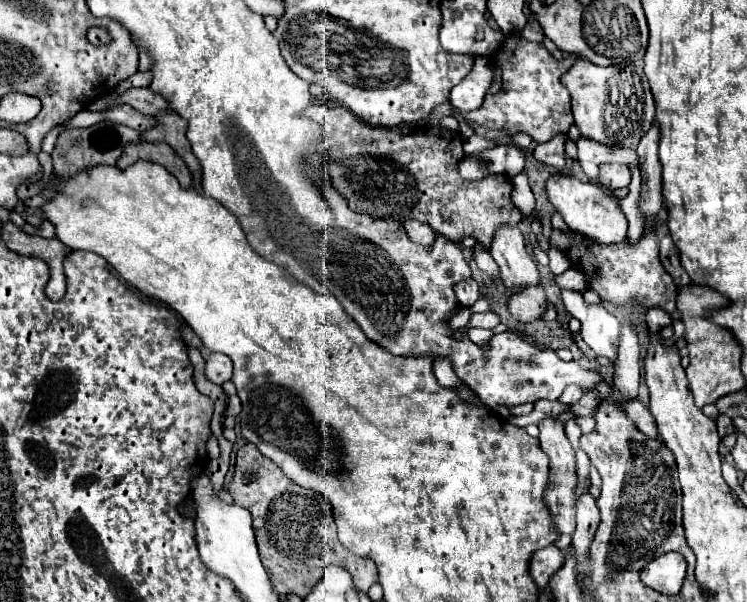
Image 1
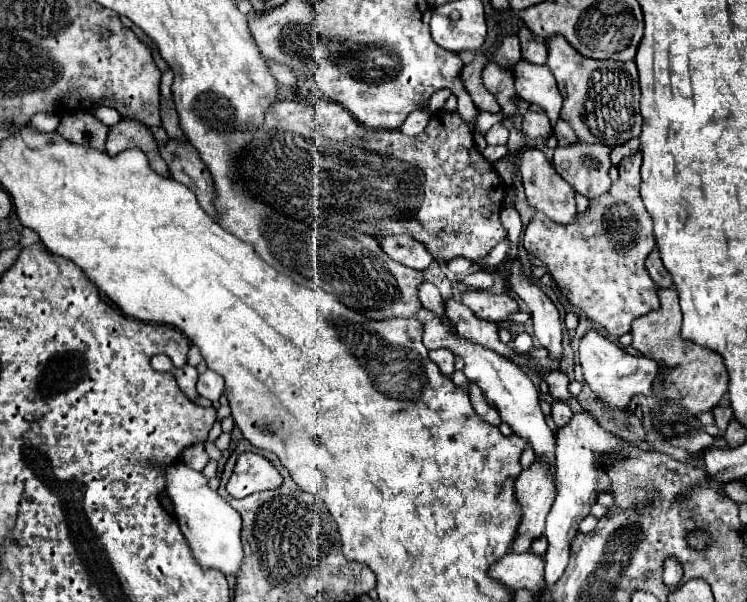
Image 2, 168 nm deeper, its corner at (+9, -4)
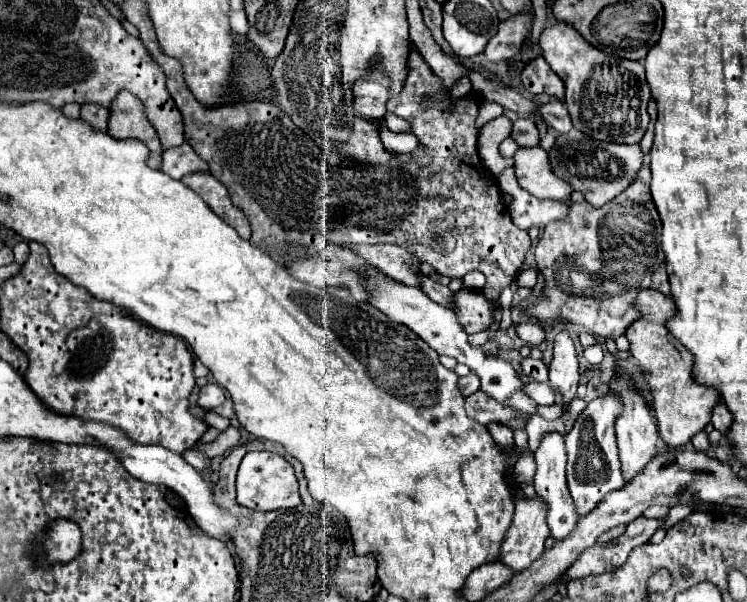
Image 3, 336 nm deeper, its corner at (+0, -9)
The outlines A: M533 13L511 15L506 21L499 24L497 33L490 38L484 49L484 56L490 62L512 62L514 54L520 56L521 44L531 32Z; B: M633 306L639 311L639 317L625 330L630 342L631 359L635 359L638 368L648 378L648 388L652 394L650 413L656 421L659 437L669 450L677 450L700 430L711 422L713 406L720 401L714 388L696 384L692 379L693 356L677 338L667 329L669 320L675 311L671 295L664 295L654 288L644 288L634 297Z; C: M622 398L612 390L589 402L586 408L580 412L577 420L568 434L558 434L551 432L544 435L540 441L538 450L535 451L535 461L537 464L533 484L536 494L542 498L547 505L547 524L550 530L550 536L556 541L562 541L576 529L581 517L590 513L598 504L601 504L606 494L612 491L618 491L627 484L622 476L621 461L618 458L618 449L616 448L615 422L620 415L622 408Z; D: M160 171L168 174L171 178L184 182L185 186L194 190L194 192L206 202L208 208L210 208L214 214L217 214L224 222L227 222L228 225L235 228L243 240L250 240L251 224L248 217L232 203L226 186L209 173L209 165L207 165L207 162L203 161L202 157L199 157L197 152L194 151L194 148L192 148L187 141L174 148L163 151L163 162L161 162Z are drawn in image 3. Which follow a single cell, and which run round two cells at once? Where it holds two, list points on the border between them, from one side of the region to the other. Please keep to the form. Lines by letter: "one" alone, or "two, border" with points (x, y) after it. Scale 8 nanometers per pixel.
A: one
B: one
C: two, border (564, 435), (566, 485), (574, 508), (581, 516)
D: two, border (208, 173), (206, 171), (194, 171), (186, 174), (180, 180)

